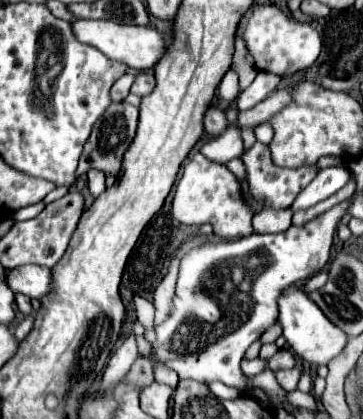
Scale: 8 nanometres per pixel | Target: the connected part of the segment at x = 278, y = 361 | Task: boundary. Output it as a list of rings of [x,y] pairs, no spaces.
[[[277,350],[273,358],[269,358],[267,366],[275,372],[275,370],[281,370],[281,368],[293,368],[295,366],[295,358],[289,350]]]

